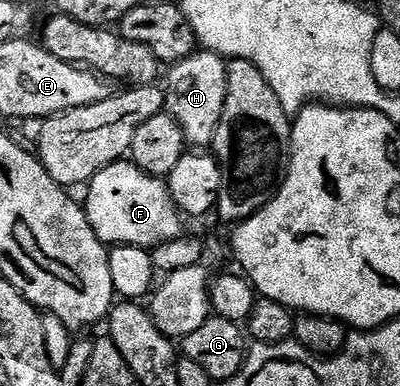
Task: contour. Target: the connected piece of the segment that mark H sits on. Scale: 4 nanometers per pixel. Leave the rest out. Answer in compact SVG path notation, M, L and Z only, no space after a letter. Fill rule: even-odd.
M197 49L194 54L174 64L165 82L165 111L177 121L183 142L191 149L207 149L215 142L221 109L225 109L228 60L211 51Z

